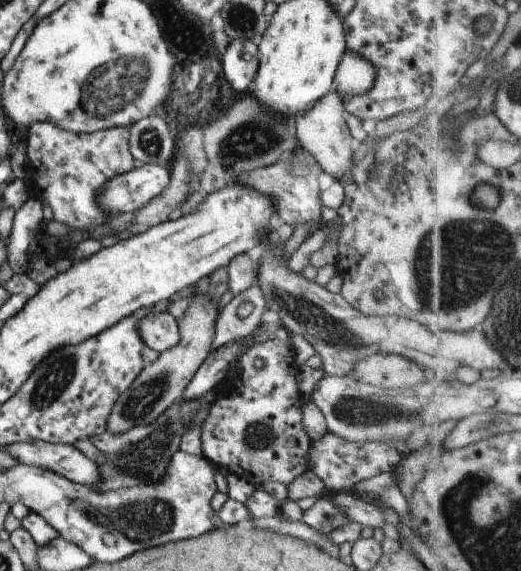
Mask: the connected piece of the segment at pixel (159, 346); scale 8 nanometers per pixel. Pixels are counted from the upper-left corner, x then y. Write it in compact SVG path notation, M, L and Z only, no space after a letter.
M168 311L144 316L136 328L142 344L154 352L164 352L178 342L178 326Z

